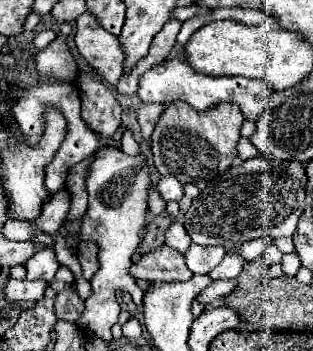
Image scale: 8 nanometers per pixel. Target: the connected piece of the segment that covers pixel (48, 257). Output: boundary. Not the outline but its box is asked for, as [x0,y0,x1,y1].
[26,234,60,282]

